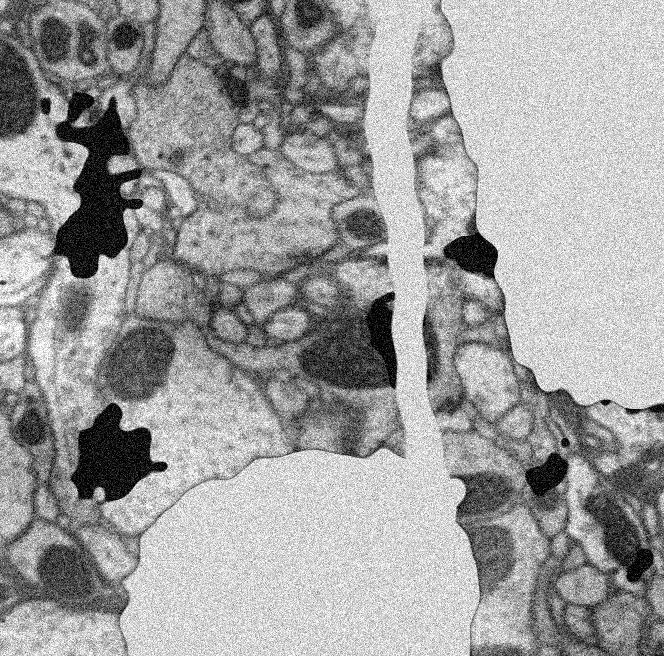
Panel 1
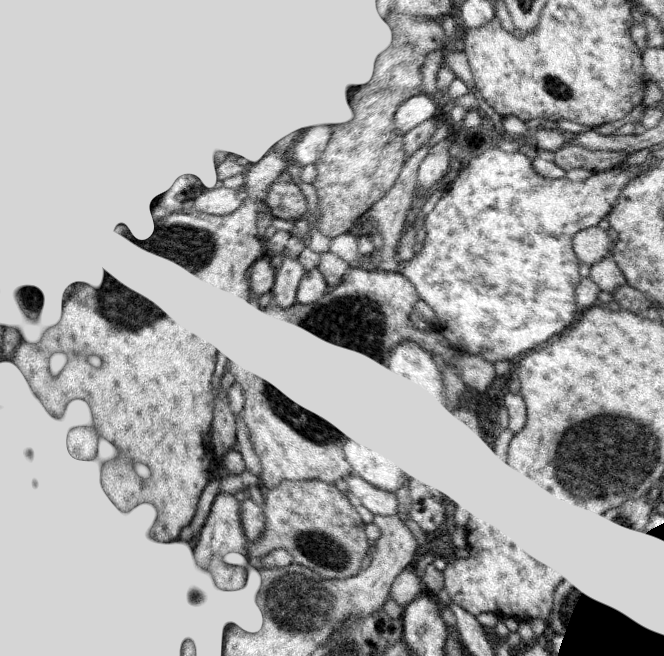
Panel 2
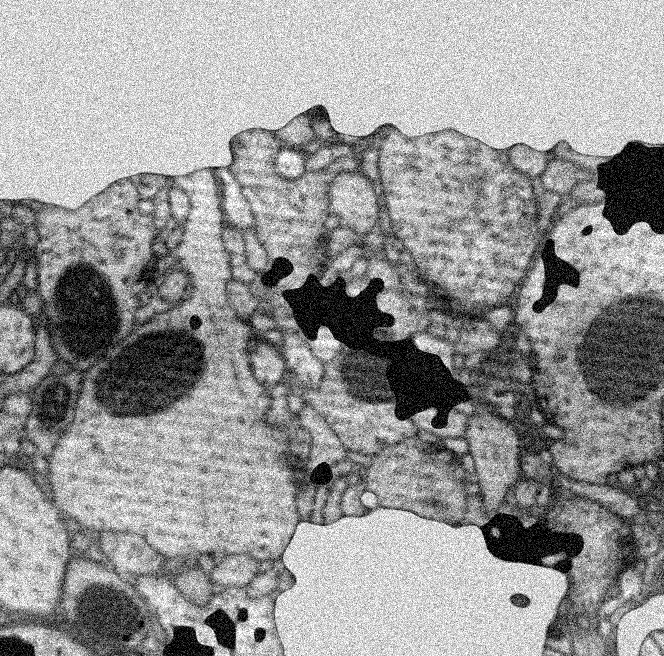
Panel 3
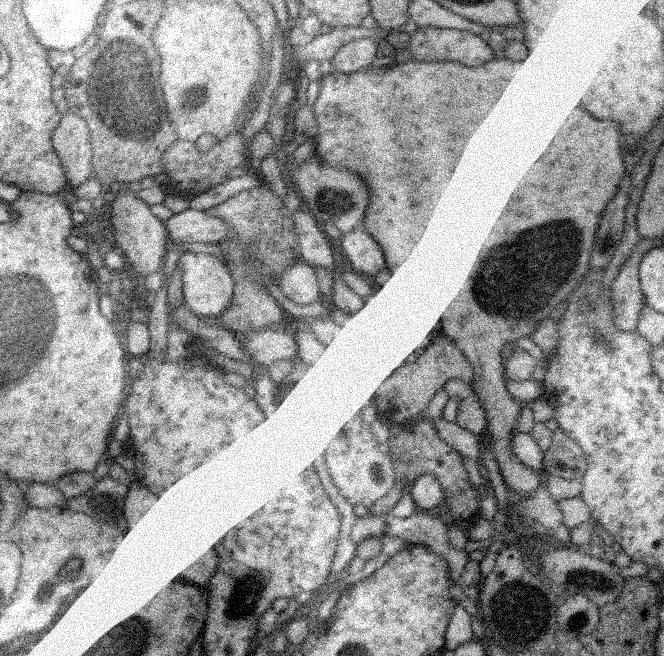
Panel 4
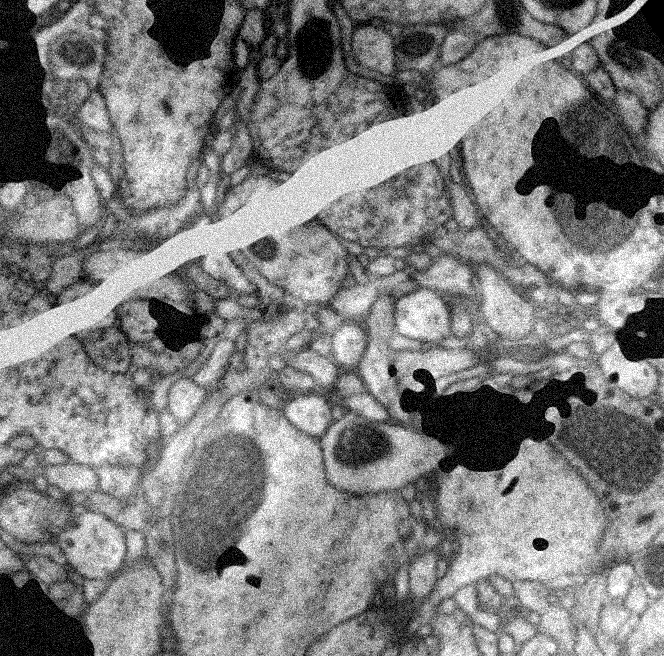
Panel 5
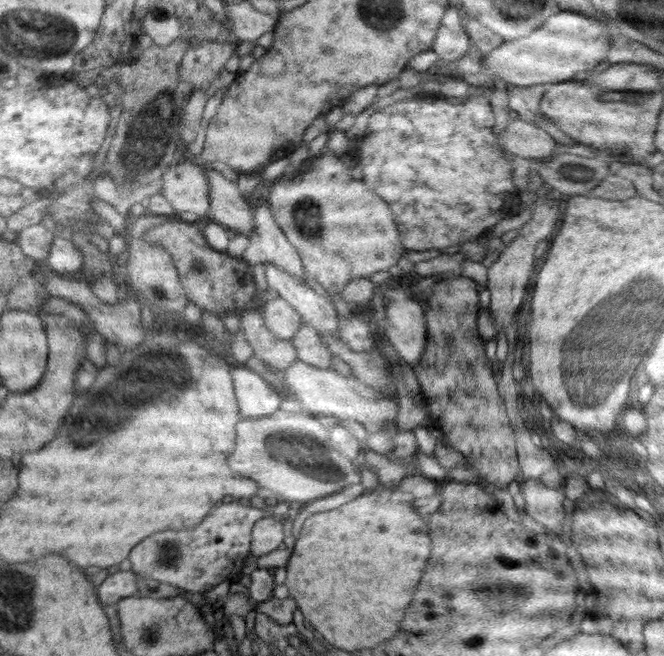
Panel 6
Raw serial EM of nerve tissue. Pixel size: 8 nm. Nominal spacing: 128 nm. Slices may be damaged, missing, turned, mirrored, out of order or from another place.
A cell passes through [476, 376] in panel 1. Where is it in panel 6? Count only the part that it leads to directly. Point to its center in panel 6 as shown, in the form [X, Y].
[406, 326]

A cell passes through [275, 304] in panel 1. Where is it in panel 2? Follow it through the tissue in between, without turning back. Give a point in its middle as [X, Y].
[288, 277]

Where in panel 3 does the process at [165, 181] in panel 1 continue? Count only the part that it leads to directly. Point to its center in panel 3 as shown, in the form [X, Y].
[236, 209]

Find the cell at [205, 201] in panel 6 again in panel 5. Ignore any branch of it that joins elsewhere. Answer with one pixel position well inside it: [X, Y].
[142, 320]

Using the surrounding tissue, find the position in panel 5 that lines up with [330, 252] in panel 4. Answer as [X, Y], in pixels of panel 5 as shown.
[335, 393]

